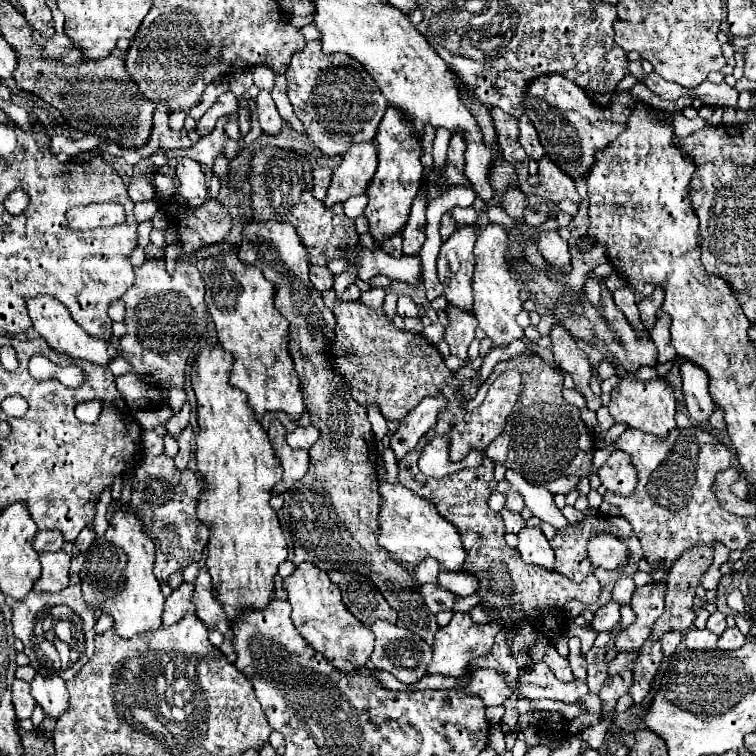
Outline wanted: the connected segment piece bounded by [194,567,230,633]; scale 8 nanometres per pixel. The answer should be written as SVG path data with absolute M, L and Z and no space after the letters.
M206 567L200 569L200 573L194 581L194 587L196 587L196 595L194 595L196 615L206 623L208 629L228 633L230 623L228 623L228 617L224 615L224 607L220 607L220 603L216 603L216 591L212 591L212 579L208 579Z

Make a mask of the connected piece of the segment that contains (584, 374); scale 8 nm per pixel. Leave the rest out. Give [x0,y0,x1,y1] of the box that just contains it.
[550,325,602,411]

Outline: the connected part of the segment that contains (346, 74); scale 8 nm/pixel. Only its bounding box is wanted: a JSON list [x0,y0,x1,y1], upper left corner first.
[286,41,388,155]

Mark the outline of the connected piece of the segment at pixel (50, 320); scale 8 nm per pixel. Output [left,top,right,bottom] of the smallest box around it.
[28,295,116,365]

